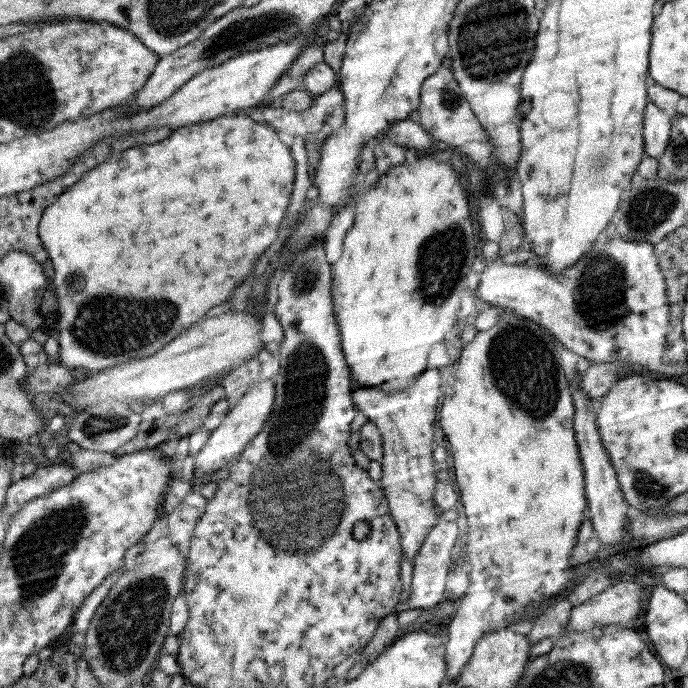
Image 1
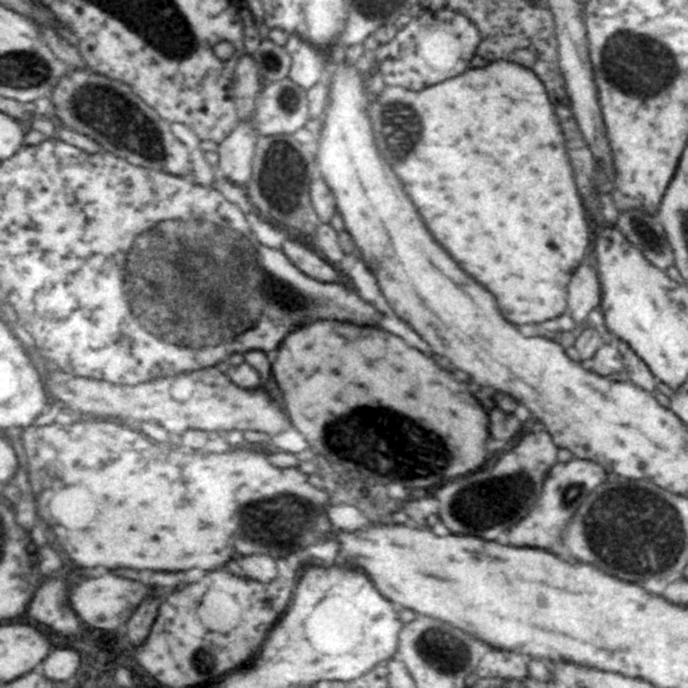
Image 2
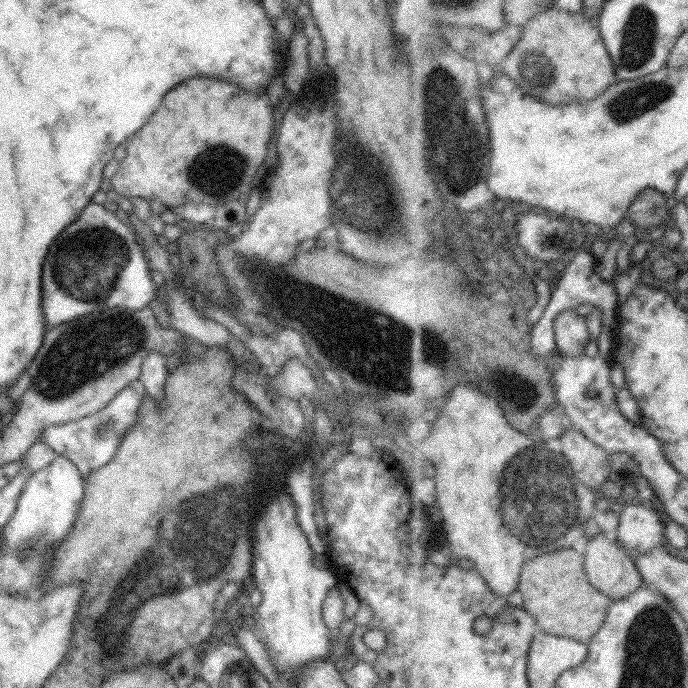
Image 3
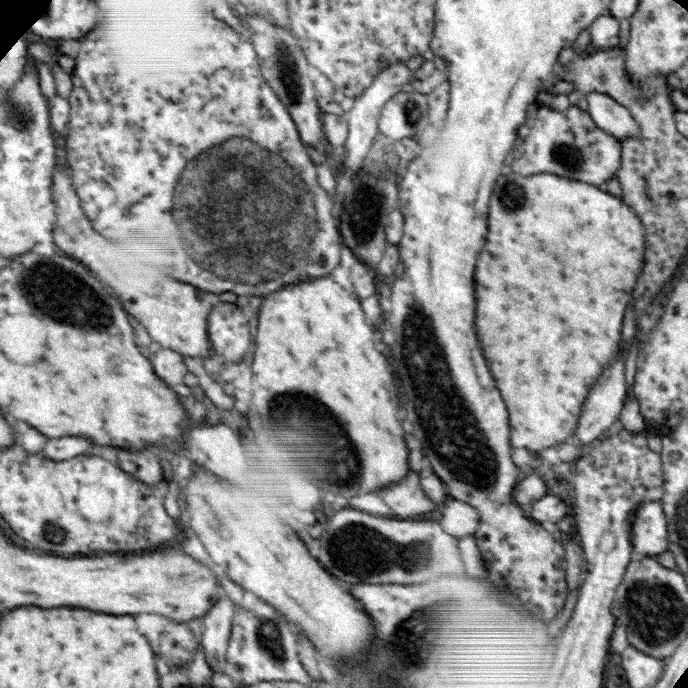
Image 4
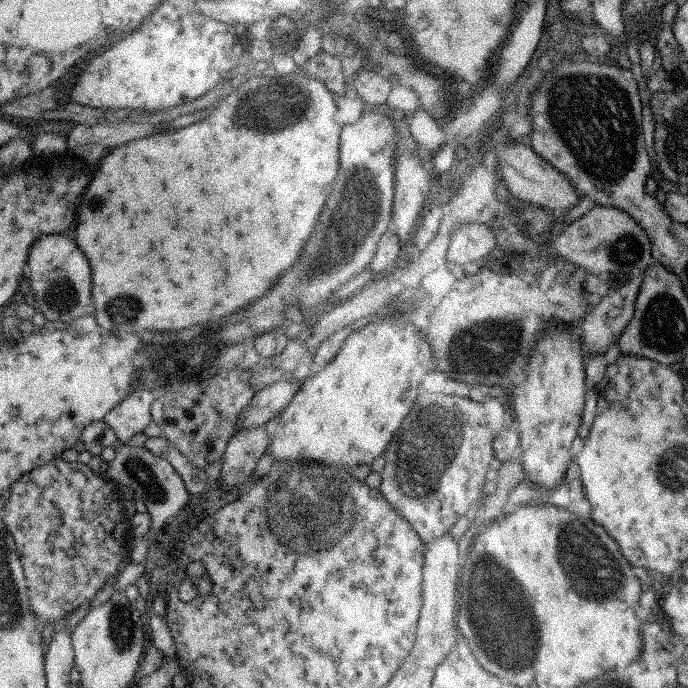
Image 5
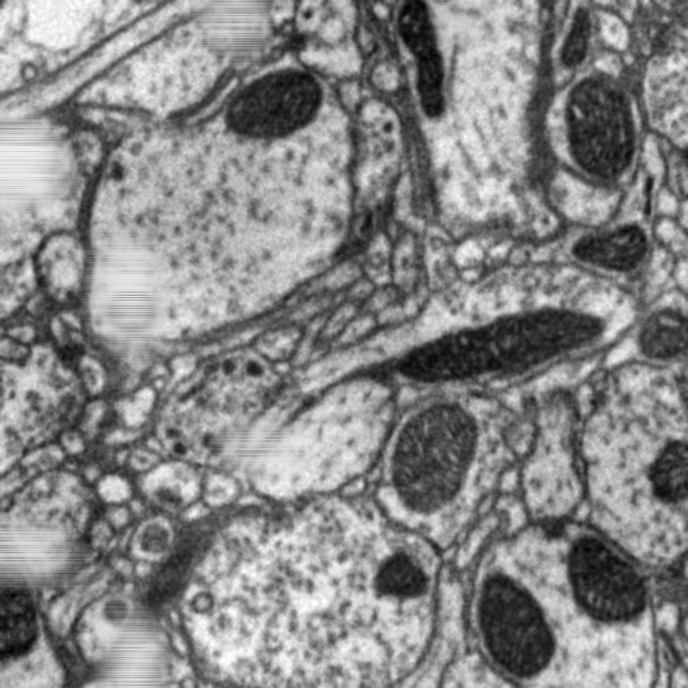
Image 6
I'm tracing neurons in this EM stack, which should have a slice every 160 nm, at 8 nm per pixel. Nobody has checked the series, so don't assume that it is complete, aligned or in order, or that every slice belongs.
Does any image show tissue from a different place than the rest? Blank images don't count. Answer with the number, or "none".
3

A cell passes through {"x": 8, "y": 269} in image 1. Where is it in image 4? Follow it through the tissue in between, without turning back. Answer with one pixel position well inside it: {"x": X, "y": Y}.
{"x": 569, "y": 142}

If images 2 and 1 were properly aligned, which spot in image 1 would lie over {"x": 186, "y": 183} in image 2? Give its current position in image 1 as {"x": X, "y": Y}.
{"x": 201, "y": 519}

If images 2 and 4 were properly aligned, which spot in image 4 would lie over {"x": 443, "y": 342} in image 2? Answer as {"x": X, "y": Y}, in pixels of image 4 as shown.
{"x": 429, "y": 395}

